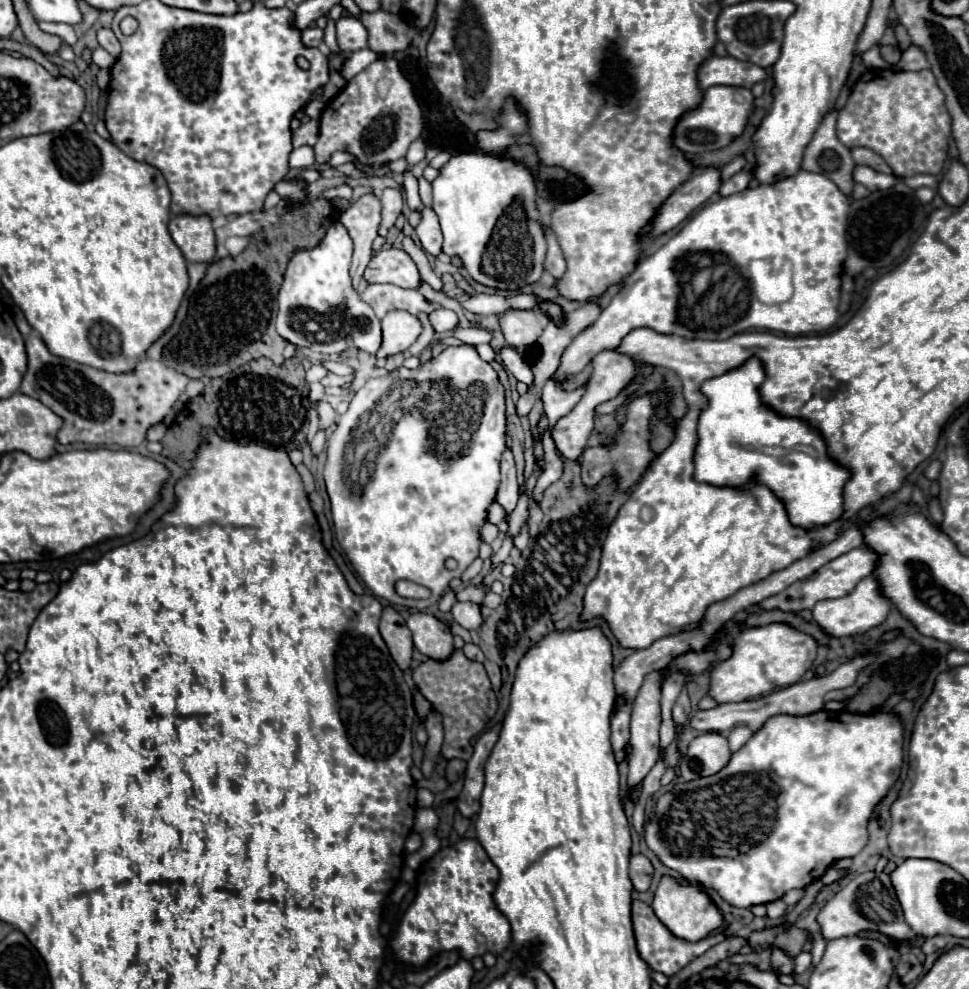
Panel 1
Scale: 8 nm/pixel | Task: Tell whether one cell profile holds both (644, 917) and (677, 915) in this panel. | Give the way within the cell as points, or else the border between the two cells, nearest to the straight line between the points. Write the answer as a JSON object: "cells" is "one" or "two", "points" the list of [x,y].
{"cells":"two","points":[[650,905],[655,915],[661,920],[661,923],[675,937],[680,937],[685,941],[702,941],[713,933],[719,932]]}

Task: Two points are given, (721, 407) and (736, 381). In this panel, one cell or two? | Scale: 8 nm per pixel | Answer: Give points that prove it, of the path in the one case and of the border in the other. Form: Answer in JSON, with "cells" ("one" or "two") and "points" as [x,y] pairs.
{"cells":"one","points":[[726,394]]}

